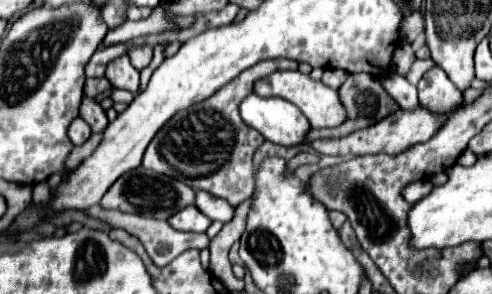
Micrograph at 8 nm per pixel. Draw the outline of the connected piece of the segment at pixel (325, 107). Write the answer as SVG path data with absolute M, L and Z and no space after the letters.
M274 71L272 75L258 79L254 83L256 95L268 95L268 97L282 97L290 103L294 103L310 121L314 129L322 127L338 127L346 119L346 111L338 99L338 91L326 87L322 81L314 81L310 75L300 71Z

